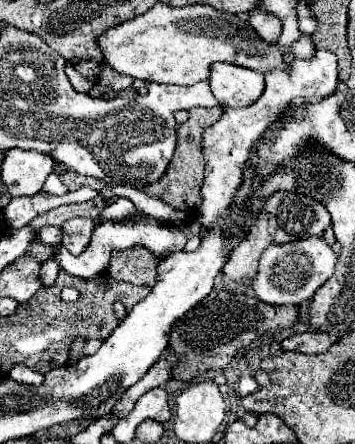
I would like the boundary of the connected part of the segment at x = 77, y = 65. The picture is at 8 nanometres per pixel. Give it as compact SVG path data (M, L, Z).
M73 58L73 60L69 60L69 64L71 64L75 70L79 70L79 74L87 76L91 82L97 82L97 78L99 78L99 74L101 74L101 66L99 66L99 62L95 62L95 60Z

